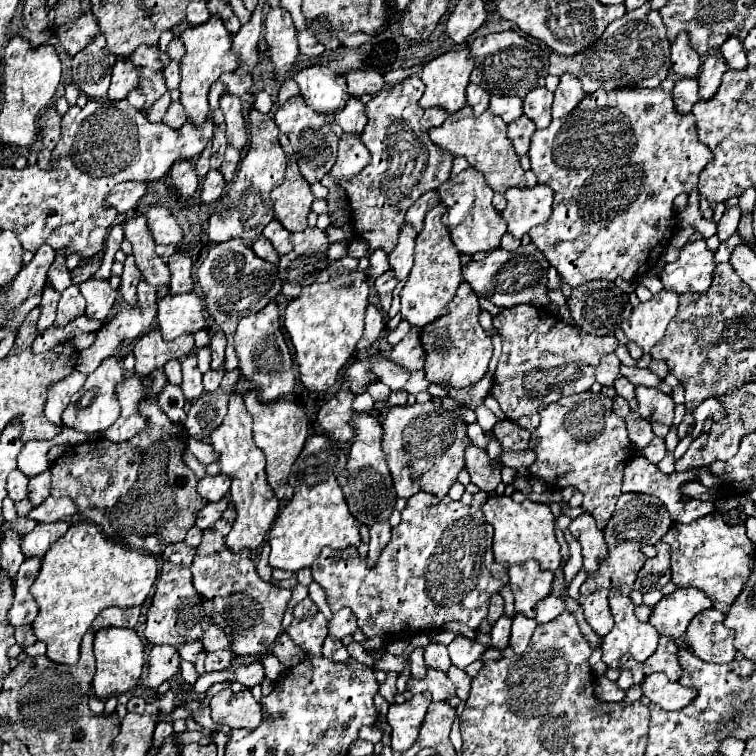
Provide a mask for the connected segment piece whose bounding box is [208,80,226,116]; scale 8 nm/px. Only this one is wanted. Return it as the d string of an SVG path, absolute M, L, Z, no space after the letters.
M218 80L216 84L212 84L212 88L210 88L210 94L208 94L208 100L210 100L210 112L212 112L212 116L220 114L218 100L220 100L220 96L222 96L224 92L226 92L226 86L224 86L224 82L222 82L222 80Z

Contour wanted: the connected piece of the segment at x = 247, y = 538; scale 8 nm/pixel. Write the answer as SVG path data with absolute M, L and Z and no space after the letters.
M238 392L230 394L228 414L224 416L222 424L210 434L210 444L212 444L214 452L218 454L216 464L220 466L220 472L232 478L230 496L232 496L232 502L236 508L236 520L234 520L234 526L232 526L228 538L226 538L226 544L234 552L238 552L242 548L248 548L254 552L266 540L266 532L278 514L280 502L274 496L274 492L270 492L270 486L266 482L264 456L262 456L262 450L254 444L252 416L244 410L242 394L238 394Z

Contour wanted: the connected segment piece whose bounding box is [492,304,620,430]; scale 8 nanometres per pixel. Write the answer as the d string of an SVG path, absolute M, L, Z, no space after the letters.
M530 304L506 308L492 316L496 332L502 336L502 354L494 374L492 394L502 412L526 430L538 426L538 408L556 402L562 396L590 390L594 384L594 370L602 356L618 348L616 336L592 336L574 330L554 314L534 308Z

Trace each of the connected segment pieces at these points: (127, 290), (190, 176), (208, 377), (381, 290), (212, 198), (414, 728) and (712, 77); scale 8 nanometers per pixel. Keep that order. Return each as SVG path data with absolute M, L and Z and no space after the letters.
M128 256L124 262L124 272L120 276L120 294L128 306L136 306L136 284L142 280L140 270L134 264L134 256Z
M178 160L172 170L170 170L170 178L174 188L184 196L184 198L192 198L194 192L198 190L198 176L194 172L194 166L188 160Z
M224 366L222 368L218 368L218 370L208 370L206 374L204 374L204 388L206 388L206 392L212 392L212 390L216 390L218 386L220 386L220 380L222 380L222 376L224 376Z
M390 270L384 272L380 278L376 278L374 286L376 286L378 298L380 298L382 310L388 310L388 308L390 308L390 302L392 302L392 290L394 290L396 284L398 284L398 280L394 278L394 274L390 274Z
M210 170L208 174L206 174L206 178L204 178L204 182L202 182L202 190L200 190L200 200L202 200L202 204L206 204L206 206L212 206L212 204L216 204L218 202L218 198L220 198L220 194L222 194L222 190L224 190L224 178L222 178L222 174L218 172L218 170Z
M414 694L410 700L392 704L388 708L388 724L392 726L392 750L404 752L414 744L430 700L430 694Z
M708 56L706 62L702 64L700 76L698 76L698 84L700 84L700 100L706 102L708 98L712 98L720 86L722 74L728 70L726 62L716 58L716 56Z

